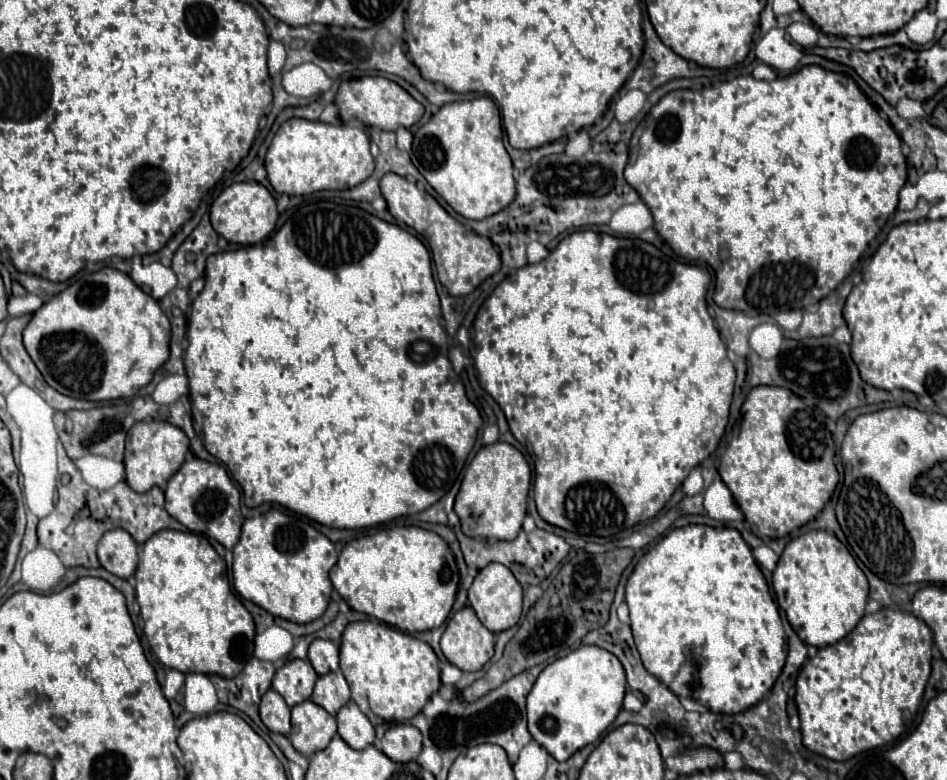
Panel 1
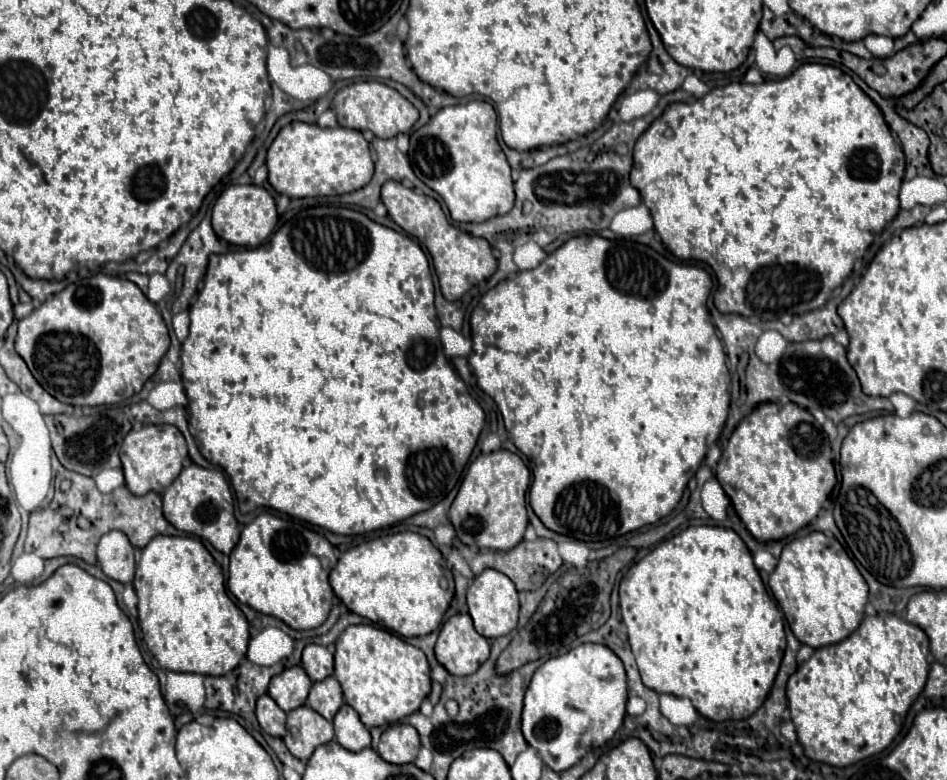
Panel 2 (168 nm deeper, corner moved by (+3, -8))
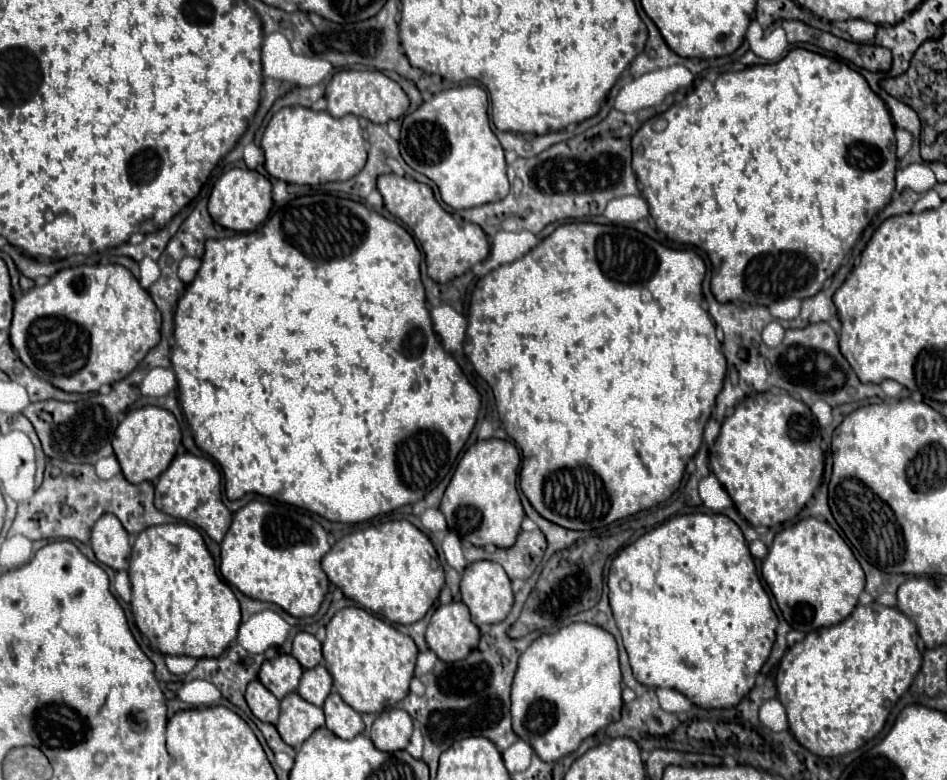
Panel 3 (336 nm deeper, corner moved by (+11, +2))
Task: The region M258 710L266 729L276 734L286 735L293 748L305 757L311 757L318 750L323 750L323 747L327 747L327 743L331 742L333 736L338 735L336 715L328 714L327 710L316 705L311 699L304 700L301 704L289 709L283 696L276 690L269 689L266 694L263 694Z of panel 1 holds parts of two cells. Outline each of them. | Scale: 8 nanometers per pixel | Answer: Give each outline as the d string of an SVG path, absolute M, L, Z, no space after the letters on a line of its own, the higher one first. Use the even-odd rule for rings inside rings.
M269 689L266 694L263 694L258 710L267 730L284 735L291 731L289 706L276 690Z
M311 699L304 700L290 709L291 731L286 734L293 748L302 756L311 755L327 747L333 736L338 735L336 715L316 705Z

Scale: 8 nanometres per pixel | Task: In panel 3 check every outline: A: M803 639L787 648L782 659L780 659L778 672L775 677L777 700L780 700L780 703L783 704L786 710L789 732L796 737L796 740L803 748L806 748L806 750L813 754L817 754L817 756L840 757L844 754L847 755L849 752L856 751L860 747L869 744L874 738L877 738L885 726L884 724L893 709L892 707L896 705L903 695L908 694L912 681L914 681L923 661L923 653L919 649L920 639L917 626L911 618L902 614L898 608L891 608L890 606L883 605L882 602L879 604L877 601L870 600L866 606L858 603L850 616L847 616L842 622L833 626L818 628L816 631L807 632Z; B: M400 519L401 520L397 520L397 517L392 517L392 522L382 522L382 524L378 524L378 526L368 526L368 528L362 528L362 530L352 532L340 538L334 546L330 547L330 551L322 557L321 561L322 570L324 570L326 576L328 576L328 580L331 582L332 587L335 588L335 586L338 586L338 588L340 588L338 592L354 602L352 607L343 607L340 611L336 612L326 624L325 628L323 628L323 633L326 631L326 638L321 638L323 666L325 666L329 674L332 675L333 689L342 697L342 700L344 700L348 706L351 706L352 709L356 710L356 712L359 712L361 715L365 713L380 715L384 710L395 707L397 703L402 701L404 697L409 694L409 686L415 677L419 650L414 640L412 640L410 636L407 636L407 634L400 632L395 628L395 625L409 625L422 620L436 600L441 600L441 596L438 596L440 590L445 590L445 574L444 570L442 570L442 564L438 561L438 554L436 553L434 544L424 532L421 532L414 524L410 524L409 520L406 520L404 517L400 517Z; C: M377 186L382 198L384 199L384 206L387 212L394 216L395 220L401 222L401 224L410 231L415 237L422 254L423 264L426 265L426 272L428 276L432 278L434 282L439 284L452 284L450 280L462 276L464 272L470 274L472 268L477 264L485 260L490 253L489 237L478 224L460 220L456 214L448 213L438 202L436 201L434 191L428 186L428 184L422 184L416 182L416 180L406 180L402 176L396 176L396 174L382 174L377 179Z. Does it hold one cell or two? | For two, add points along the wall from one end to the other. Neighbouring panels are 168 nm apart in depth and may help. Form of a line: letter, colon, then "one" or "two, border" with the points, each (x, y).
A: one
B: two, border (354, 604), (382, 616), (394, 625)
C: one

